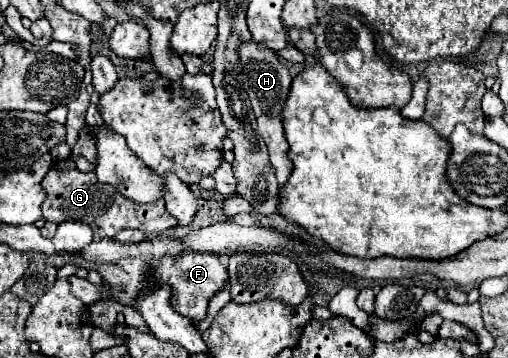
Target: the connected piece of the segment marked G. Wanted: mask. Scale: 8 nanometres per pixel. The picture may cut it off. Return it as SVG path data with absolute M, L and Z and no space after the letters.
M84 126L80 130L78 142L74 144L70 158L62 160L60 168L52 168L42 180L42 186L48 192L48 198L44 200L42 216L48 222L54 222L54 224L60 224L60 222L86 222L86 224L90 224L90 228L94 232L94 240L112 238L114 234L118 234L124 228L142 230L146 234L154 234L154 232L160 234L168 228L178 226L174 216L168 214L168 210L164 206L164 198L160 198L156 202L148 202L148 204L136 204L136 202L128 200L126 196L122 196L120 192L116 192L116 188L98 182L94 172L76 170L74 160L78 156L84 156L92 164L96 162L96 138L92 136L90 126Z

